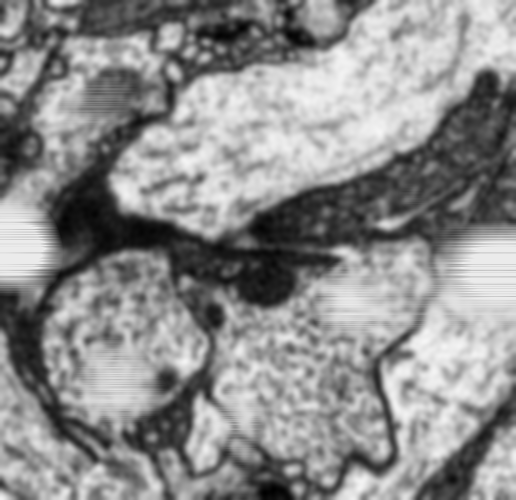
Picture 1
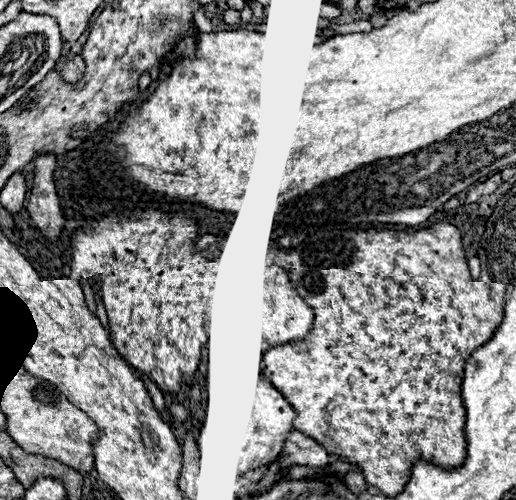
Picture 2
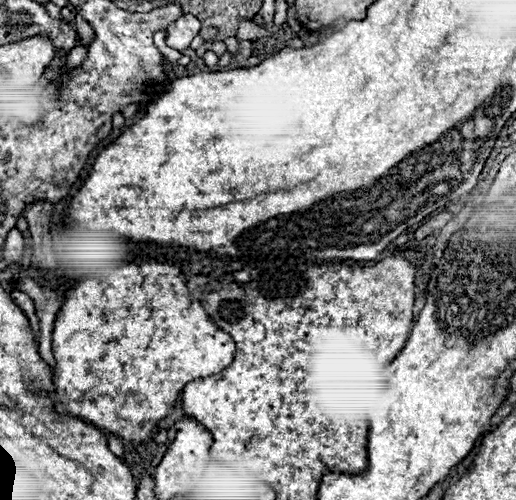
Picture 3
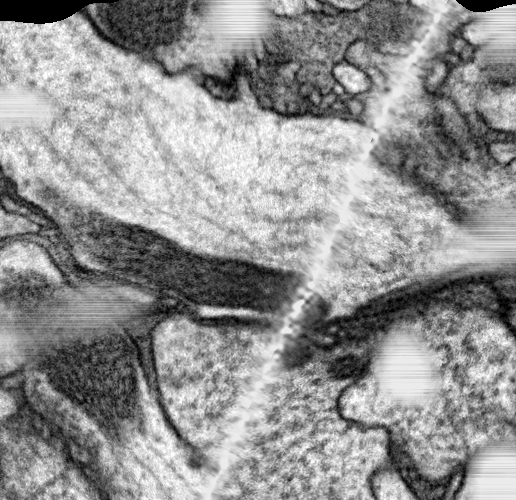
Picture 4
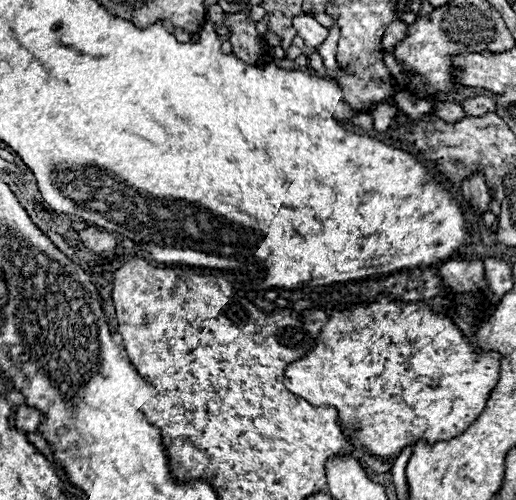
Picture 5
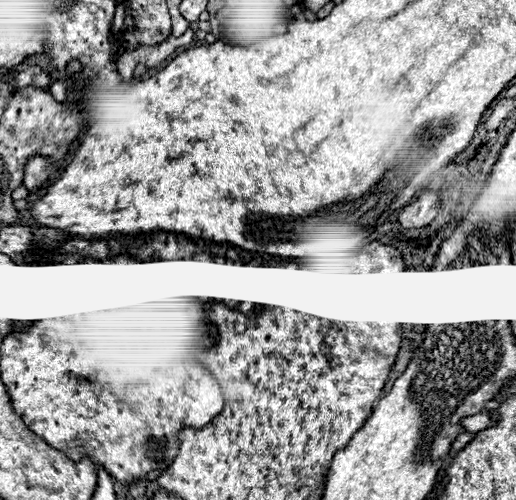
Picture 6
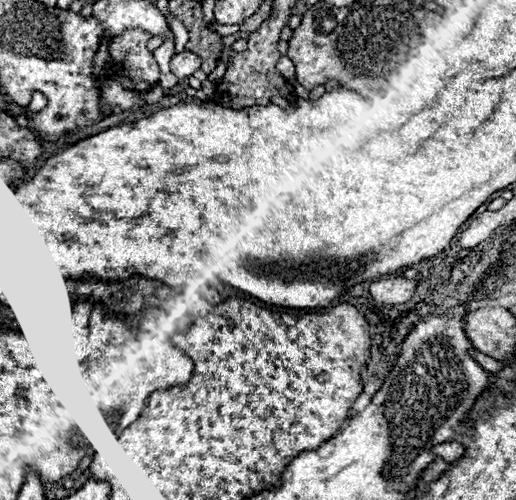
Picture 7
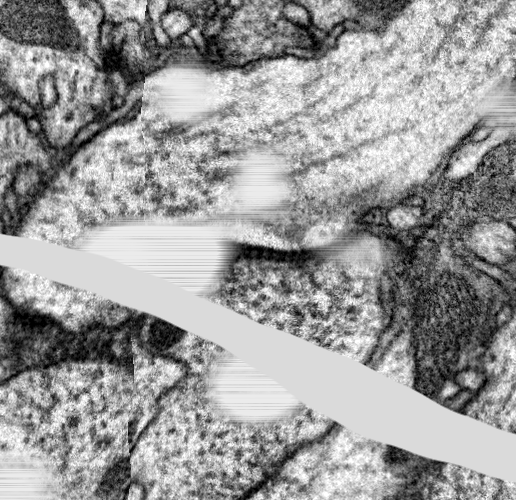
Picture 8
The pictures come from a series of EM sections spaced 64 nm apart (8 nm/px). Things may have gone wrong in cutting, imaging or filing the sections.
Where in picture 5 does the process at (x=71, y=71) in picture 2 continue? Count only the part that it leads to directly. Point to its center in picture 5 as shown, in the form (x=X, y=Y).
(x=475, y=107)

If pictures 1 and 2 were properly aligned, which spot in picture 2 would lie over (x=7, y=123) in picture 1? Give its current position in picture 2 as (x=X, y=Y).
(x=69, y=48)

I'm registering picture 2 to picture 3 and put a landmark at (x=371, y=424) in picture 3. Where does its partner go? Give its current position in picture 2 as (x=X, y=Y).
(x=465, y=409)

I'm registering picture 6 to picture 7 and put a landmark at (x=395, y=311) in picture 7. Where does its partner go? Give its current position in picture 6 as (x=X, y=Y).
(x=423, y=234)

